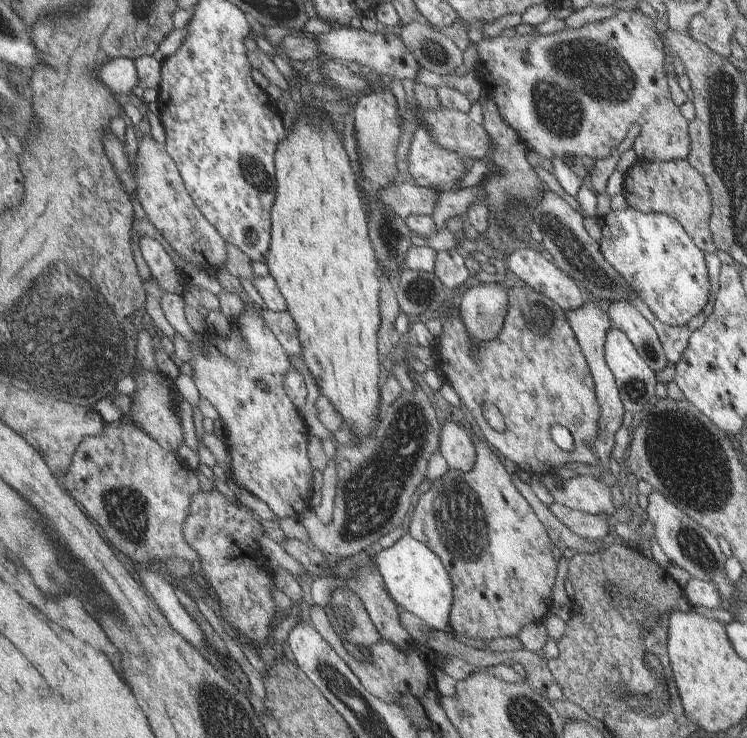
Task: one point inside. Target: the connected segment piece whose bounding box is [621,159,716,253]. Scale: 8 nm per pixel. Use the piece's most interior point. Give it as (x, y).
(673, 187)

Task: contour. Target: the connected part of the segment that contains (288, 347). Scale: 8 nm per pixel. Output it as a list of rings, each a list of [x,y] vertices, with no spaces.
[[[263,309],[260,317],[269,327],[271,334],[274,334],[274,337],[278,339],[282,349],[286,350],[287,356],[300,357],[302,347],[294,318],[291,318],[287,311],[280,313],[270,309]]]

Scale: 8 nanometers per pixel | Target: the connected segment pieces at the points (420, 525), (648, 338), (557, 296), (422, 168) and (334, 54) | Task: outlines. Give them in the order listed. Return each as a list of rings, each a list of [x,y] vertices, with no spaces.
[[[467,416],[469,423],[468,433],[471,434],[471,442],[475,442],[475,468],[473,470],[463,472],[449,468],[447,472],[434,480],[429,489],[422,494],[413,508],[411,519],[407,526],[407,533],[411,538],[418,539],[419,542],[427,542],[427,546],[431,546],[431,550],[435,550],[435,554],[439,554],[439,558],[443,558],[442,566],[447,566],[447,570],[451,570],[451,578],[455,578],[455,606],[451,609],[451,629],[455,635],[465,636],[471,640],[493,640],[493,638],[505,638],[505,636],[517,636],[519,634],[519,626],[533,622],[535,618],[541,618],[551,602],[551,590],[555,584],[555,576],[557,576],[557,566],[555,566],[555,558],[553,558],[553,544],[547,538],[545,528],[541,526],[541,522],[537,520],[535,512],[529,508],[529,504],[523,500],[523,496],[513,488],[503,464],[499,462],[497,456],[493,456],[493,452],[487,448],[487,444],[477,438],[471,429],[472,420]]]
[[[610,302],[606,315],[611,327],[620,330],[629,339],[639,358],[643,359],[654,374],[667,366],[668,360],[656,330],[630,302]]]
[[[531,248],[508,254],[505,266],[526,286],[552,300],[562,311],[575,310],[583,303],[573,279]]]
[[[418,125],[412,131],[410,145],[406,157],[407,170],[412,180],[420,187],[436,188],[435,192],[455,191],[459,178],[465,174],[461,158],[457,158],[455,151],[444,149],[430,134],[427,125]]]
[[[340,29],[328,34],[317,34],[321,56],[326,54],[332,60],[342,60],[343,63],[354,60],[358,62],[365,71],[375,72],[377,76],[385,79],[415,80],[419,72],[419,64],[412,56],[411,51],[406,49],[403,41],[396,31],[385,32],[385,34],[370,33],[359,29]]]

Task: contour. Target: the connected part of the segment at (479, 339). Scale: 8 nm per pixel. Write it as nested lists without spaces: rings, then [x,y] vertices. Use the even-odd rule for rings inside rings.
[[[499,283],[473,285],[458,300],[458,316],[473,345],[493,341],[501,332],[507,315],[506,291]]]

